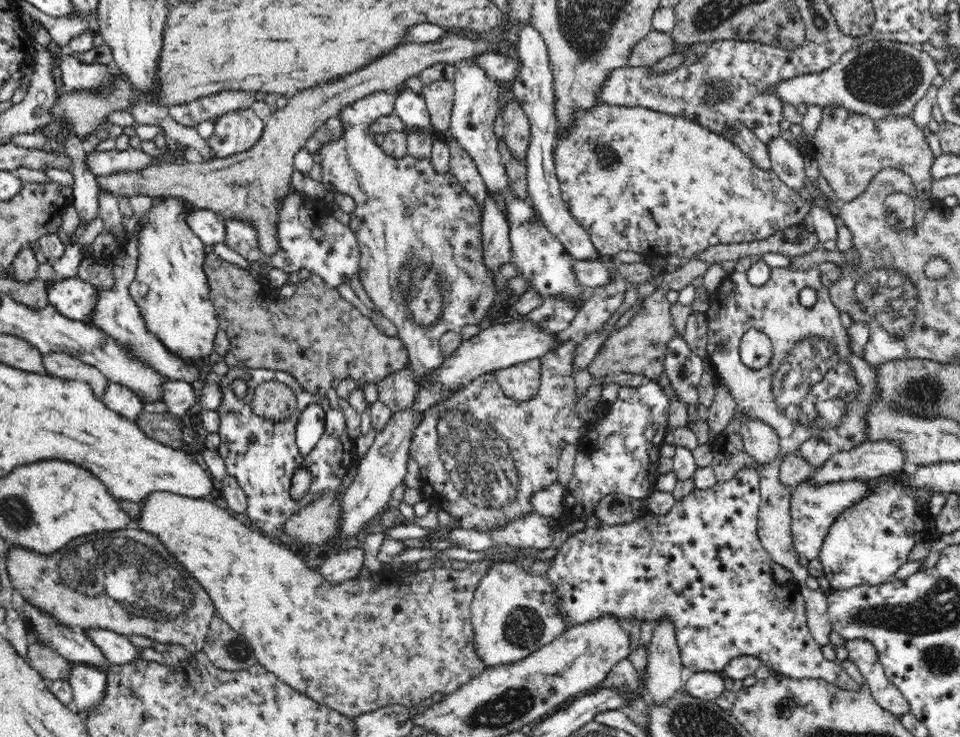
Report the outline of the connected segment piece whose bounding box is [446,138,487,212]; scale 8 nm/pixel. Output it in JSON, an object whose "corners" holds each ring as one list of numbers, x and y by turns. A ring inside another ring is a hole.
{"corners":[[447,138,446,144,450,147,450,172,458,182,474,197,480,206,480,212,485,207,487,199,486,185,480,177,477,166,472,157,462,148,454,138]]}

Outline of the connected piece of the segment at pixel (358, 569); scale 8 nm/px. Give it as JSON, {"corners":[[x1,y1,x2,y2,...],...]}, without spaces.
{"corners":[[353,545,342,548,338,554,320,561,318,571,329,586,338,586,337,584,354,579,363,572,363,567,364,550,358,545]]}

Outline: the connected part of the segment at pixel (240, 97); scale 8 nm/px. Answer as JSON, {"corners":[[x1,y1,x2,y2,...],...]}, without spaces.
{"corners":[[229,90,200,97,183,105,169,106,168,112,182,126,197,129,200,122,215,122,225,113,251,108,254,102,256,99,253,92]]}

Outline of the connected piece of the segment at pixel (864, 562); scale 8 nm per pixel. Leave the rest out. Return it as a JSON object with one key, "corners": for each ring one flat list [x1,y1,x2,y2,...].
{"corners":[[885,475,876,479,876,486,854,502,853,506,840,512,832,524,824,543,820,548,819,559,823,566,824,576,828,579,831,590,852,590,858,586,878,586,886,583,894,573,908,562,908,555,918,542,931,537,929,521,930,512,927,506,921,506,916,497,916,489,910,487,904,477]]}

